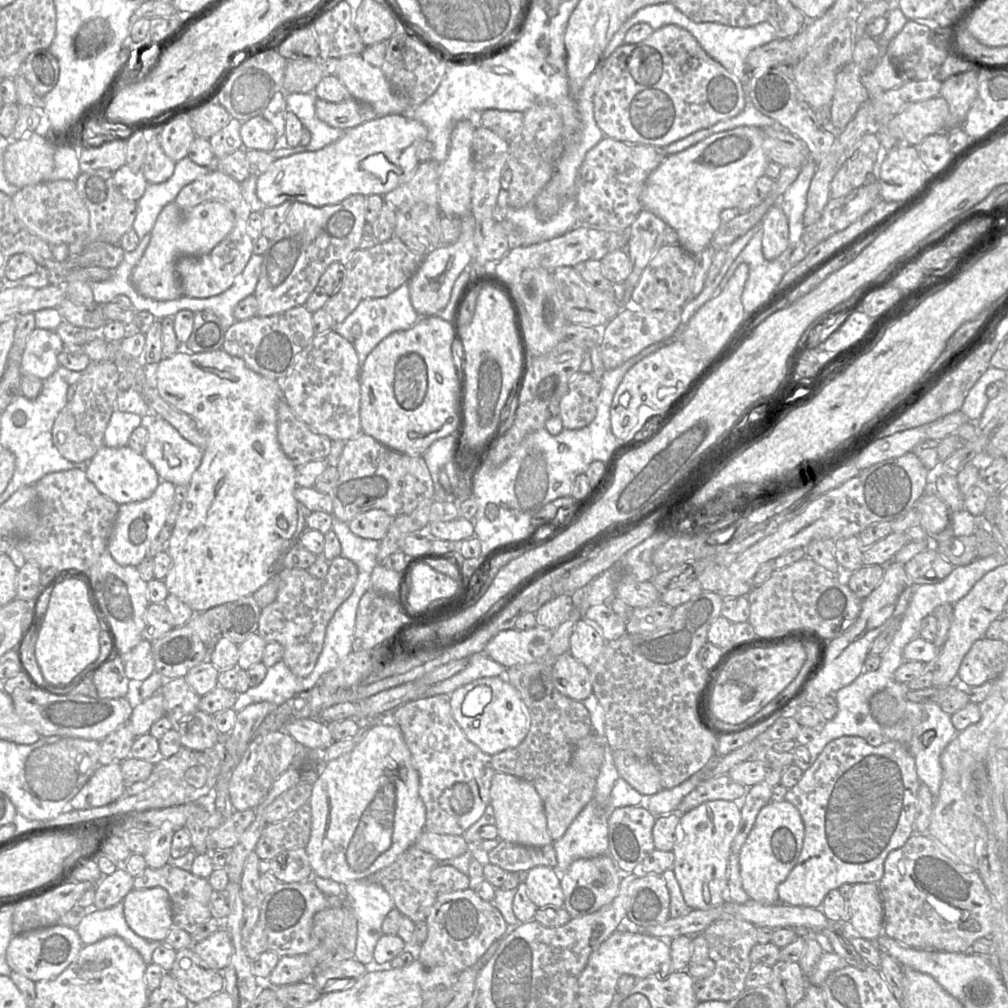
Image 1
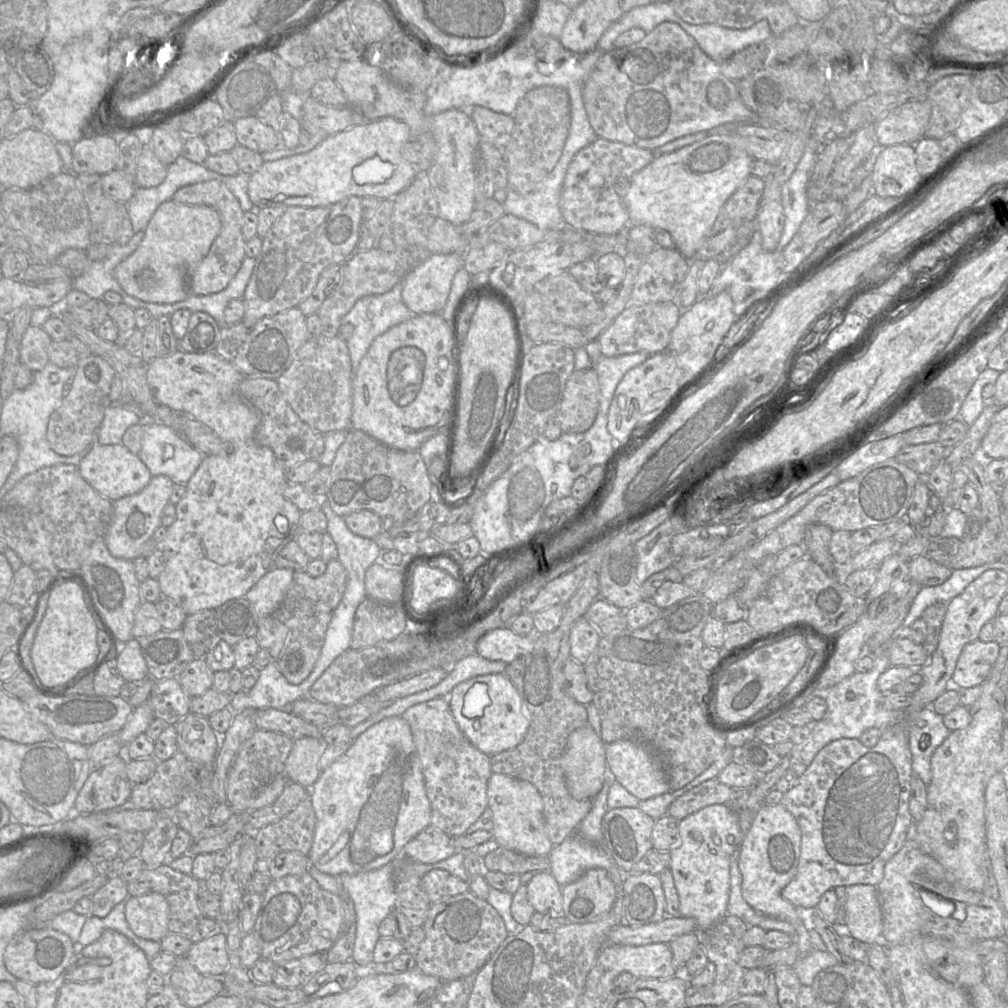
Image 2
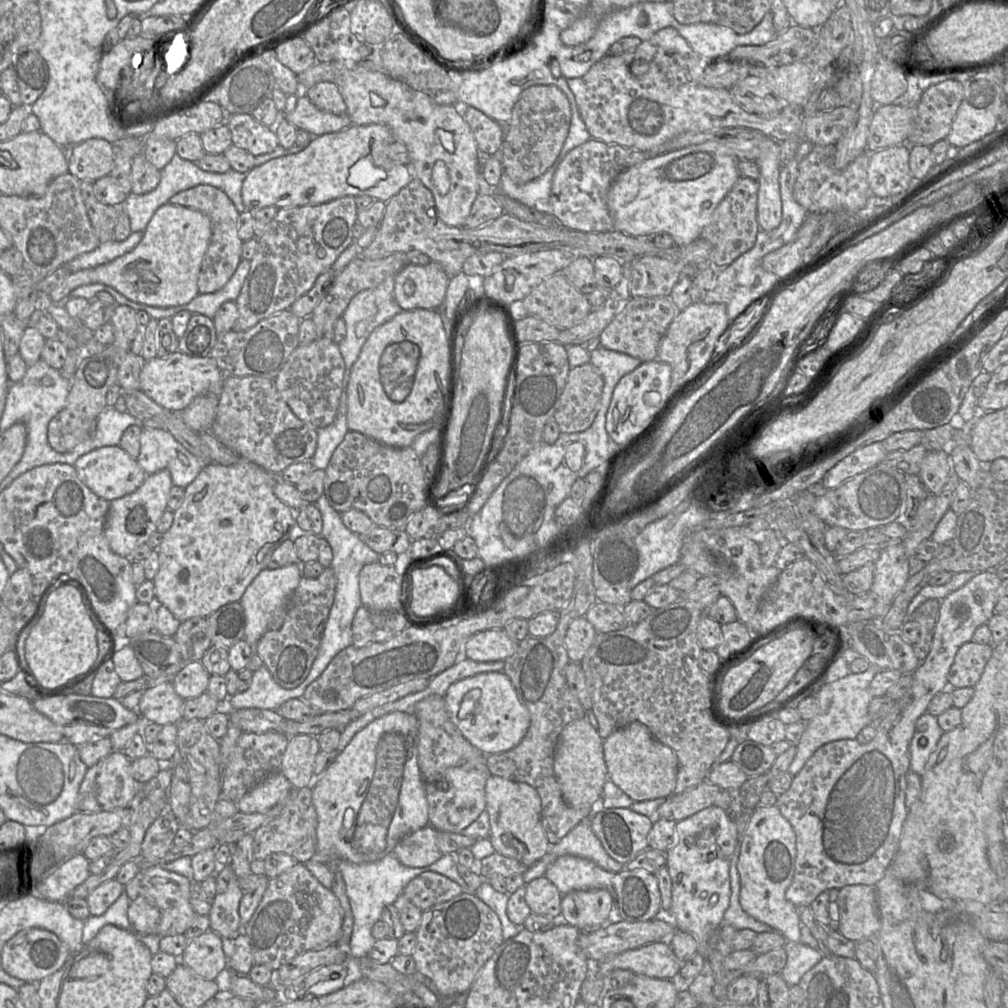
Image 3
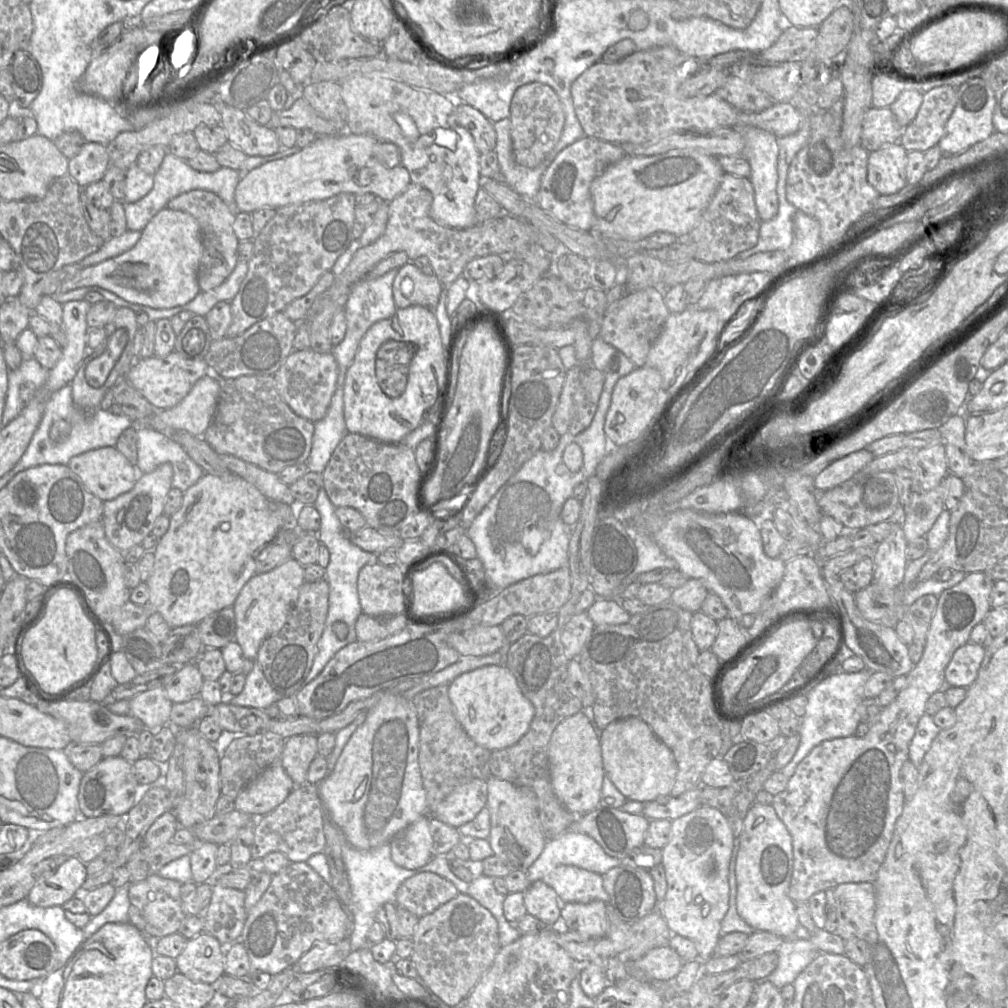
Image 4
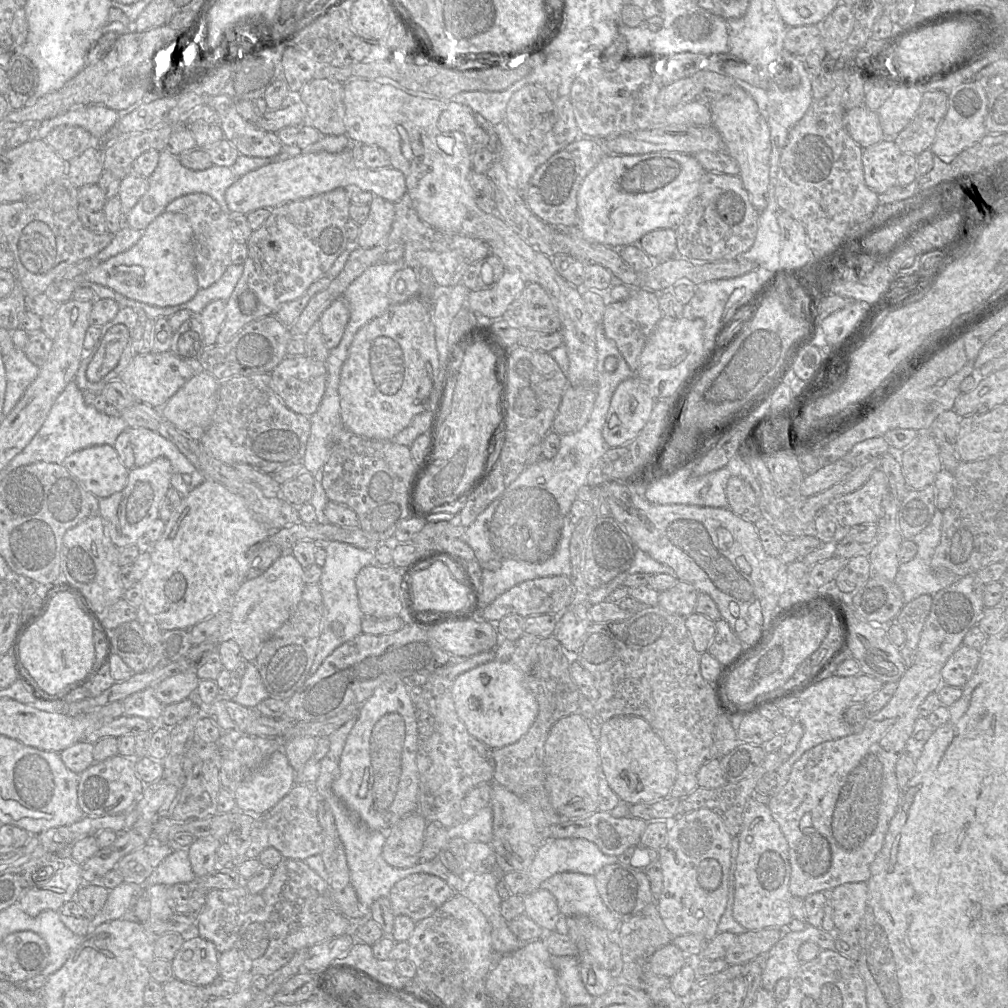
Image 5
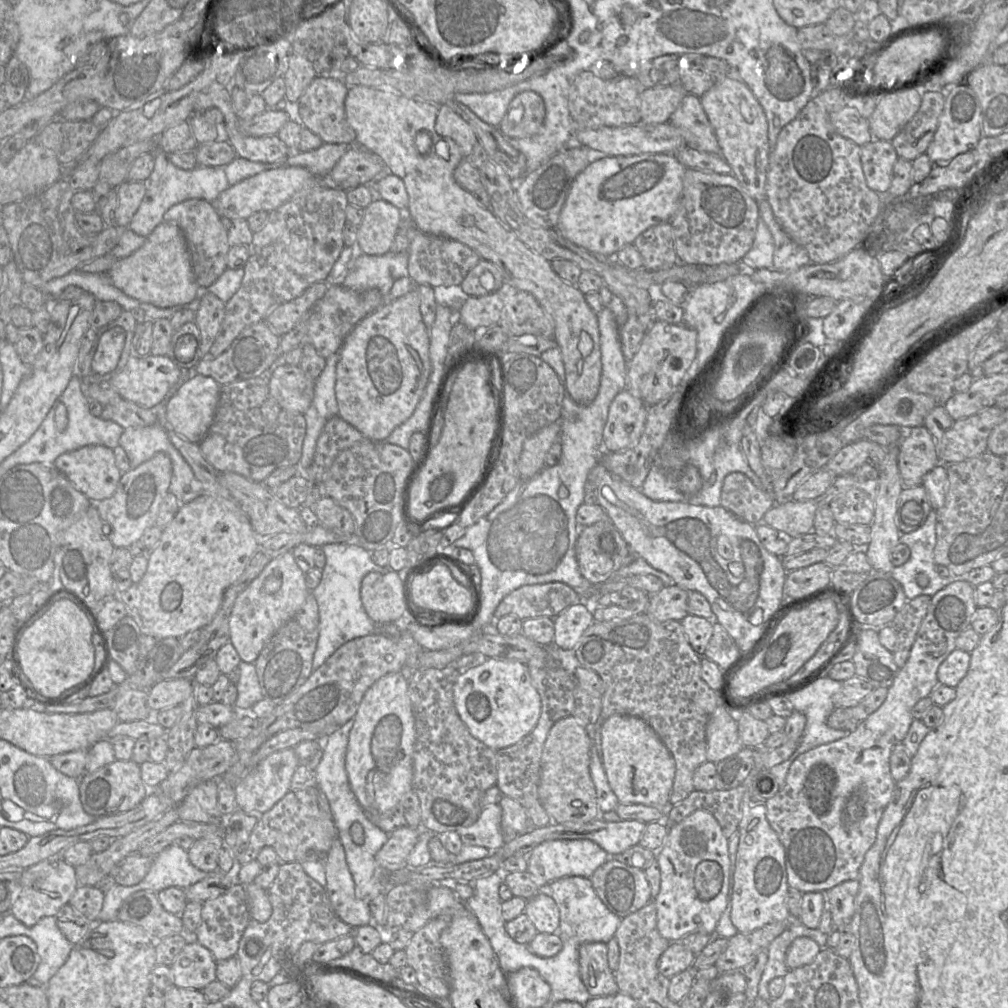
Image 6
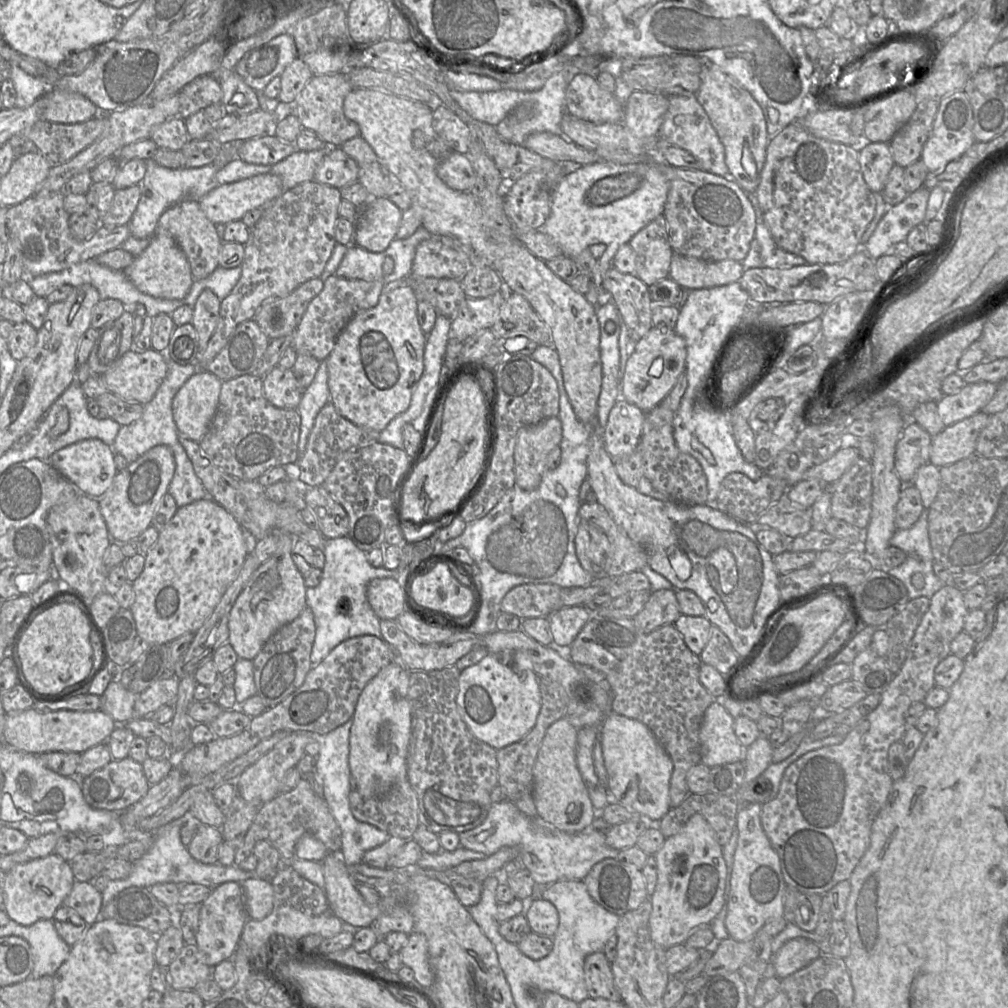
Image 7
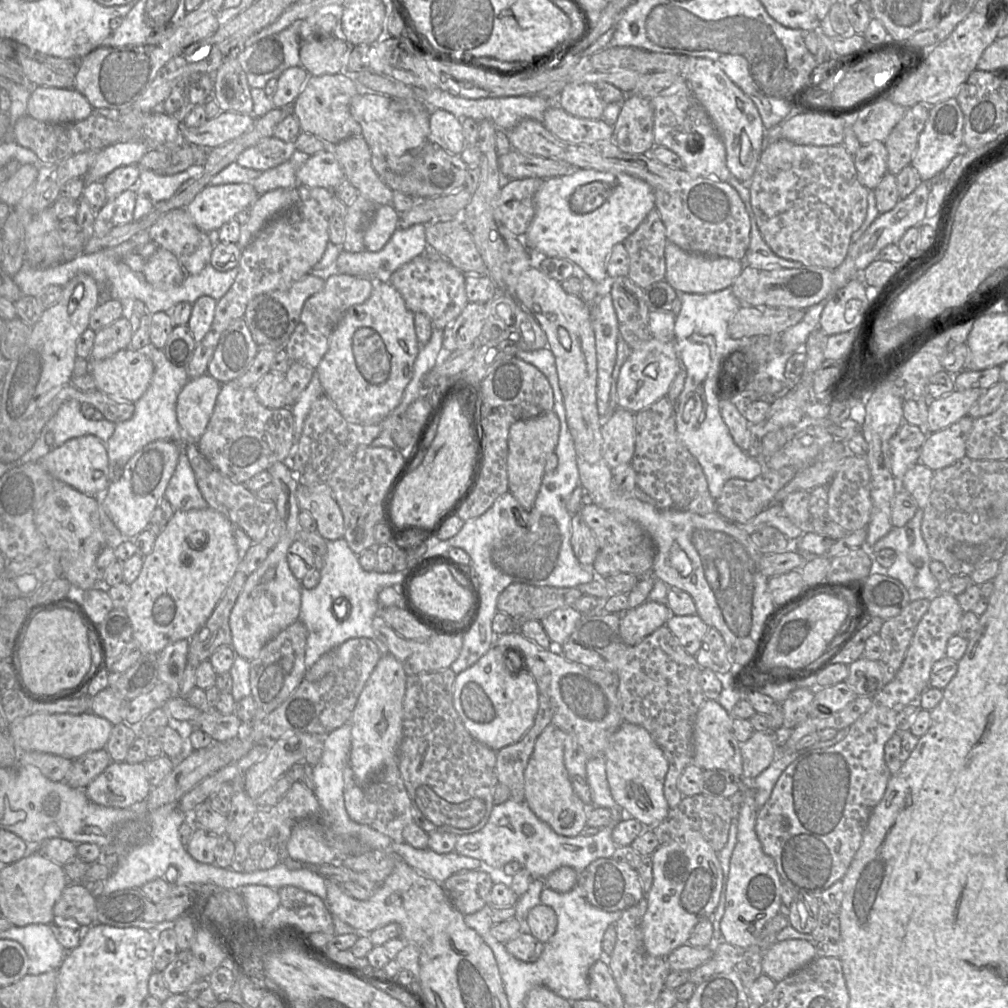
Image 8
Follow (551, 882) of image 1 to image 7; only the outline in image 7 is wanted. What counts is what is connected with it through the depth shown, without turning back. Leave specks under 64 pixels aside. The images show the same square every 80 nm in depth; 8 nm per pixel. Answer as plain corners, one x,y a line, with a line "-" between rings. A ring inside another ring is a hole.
543,898
533,900
526,906
524,916
533,933
551,938
556,934
559,926
559,915
551,902

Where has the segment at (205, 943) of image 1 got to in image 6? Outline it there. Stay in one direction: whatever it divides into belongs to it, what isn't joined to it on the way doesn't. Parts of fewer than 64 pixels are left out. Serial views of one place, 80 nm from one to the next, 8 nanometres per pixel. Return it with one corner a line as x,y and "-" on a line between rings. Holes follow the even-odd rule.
188,938
188,942
170,965
173,985
202,991
208,984
217,980
216,967
217,961
210,950

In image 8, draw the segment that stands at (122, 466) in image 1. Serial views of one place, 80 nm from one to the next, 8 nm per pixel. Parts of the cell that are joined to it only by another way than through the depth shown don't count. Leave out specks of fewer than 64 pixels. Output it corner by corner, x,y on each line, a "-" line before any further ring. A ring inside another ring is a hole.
94,435
72,438
43,456
38,463
56,480
98,500
109,486
110,463
106,442

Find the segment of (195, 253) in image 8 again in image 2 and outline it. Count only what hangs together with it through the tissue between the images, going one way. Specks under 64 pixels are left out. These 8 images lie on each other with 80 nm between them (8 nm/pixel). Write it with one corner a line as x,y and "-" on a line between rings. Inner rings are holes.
209,180
184,186
177,190
171,200
187,205
206,205
218,211
221,218
221,230
213,241
207,255
194,269
190,277
190,293
209,295
225,289
241,267
245,255
246,241
242,234
243,214
238,199
221,181

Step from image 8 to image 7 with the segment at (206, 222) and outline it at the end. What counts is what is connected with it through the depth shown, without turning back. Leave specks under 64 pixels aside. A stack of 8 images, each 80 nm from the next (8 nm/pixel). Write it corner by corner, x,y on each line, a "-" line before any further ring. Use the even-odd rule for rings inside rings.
262,173
239,181
219,184
199,200
206,217
214,224
227,224
241,220
252,209
265,207
285,192
280,177
272,173

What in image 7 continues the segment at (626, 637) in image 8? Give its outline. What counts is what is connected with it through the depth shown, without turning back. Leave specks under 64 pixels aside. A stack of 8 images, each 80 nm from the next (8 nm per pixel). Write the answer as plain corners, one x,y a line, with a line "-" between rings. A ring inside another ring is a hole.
675,587
652,591
642,610
632,617
641,632
649,633
663,625
674,624
681,615

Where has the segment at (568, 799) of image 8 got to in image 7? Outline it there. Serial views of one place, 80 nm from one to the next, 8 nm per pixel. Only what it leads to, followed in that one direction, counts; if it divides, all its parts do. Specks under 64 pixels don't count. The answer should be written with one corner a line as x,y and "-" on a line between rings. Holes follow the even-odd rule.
565,717
547,729
533,768
533,798
538,815
567,833
580,833
598,816
577,766
578,728

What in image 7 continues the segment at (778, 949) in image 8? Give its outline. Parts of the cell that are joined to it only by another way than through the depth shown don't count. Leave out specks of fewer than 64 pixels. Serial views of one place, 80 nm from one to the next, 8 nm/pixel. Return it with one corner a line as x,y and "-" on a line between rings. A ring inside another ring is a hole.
804,938
790,939
772,956
776,976
780,979
804,968
821,954
816,943

